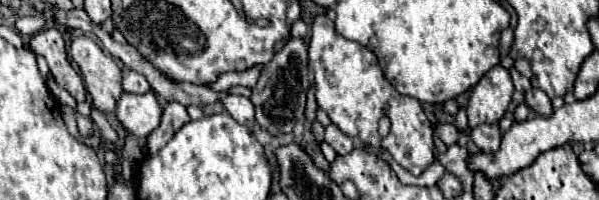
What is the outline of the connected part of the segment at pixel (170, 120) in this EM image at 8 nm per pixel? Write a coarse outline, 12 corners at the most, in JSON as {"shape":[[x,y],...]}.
{"shape":[[170,101],[146,149],[156,153],[190,121],[186,107]]}

